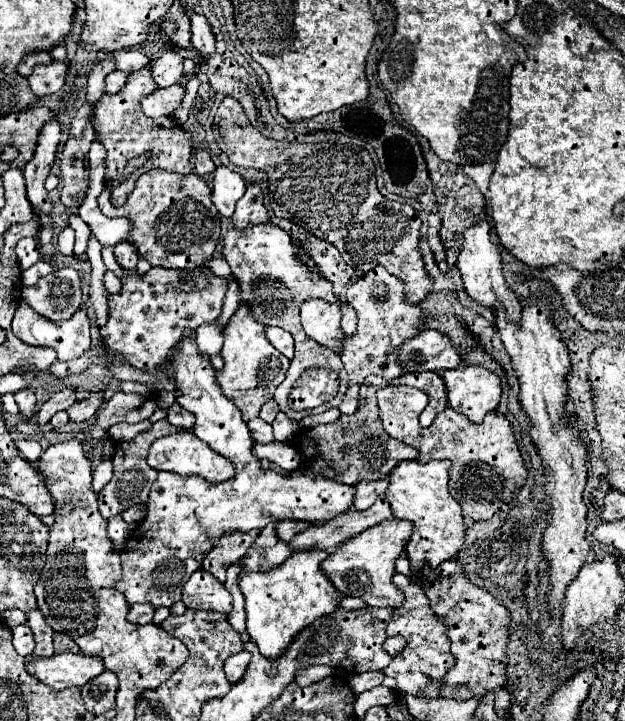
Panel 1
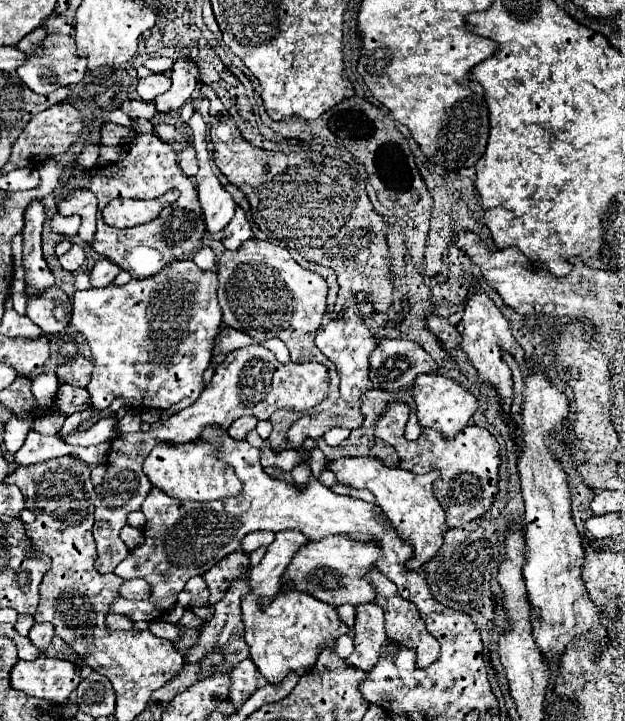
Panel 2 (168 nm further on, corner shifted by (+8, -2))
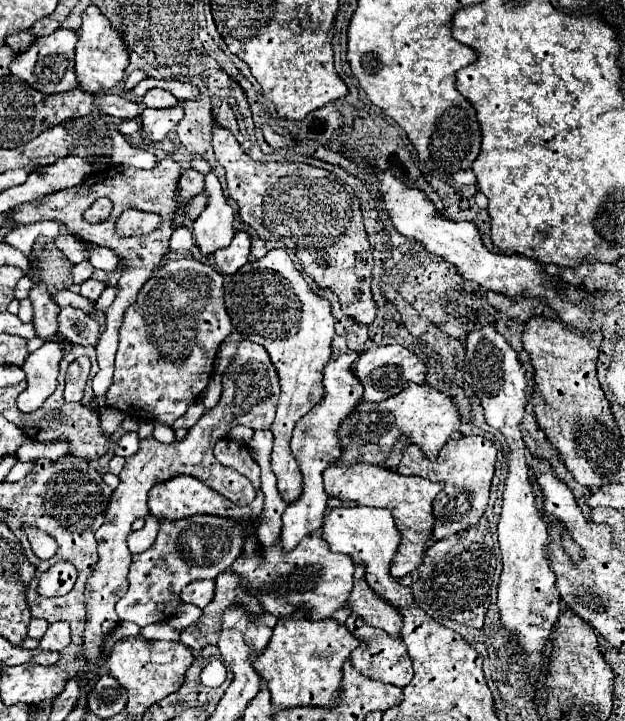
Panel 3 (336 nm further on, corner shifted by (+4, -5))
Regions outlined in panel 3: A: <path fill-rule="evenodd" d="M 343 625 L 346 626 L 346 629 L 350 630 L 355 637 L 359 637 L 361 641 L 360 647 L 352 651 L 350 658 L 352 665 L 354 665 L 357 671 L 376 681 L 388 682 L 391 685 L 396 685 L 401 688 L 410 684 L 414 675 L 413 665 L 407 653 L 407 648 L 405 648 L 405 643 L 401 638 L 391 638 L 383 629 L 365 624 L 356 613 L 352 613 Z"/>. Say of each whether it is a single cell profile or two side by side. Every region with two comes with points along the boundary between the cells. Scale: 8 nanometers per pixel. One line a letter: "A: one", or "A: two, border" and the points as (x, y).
A: one

